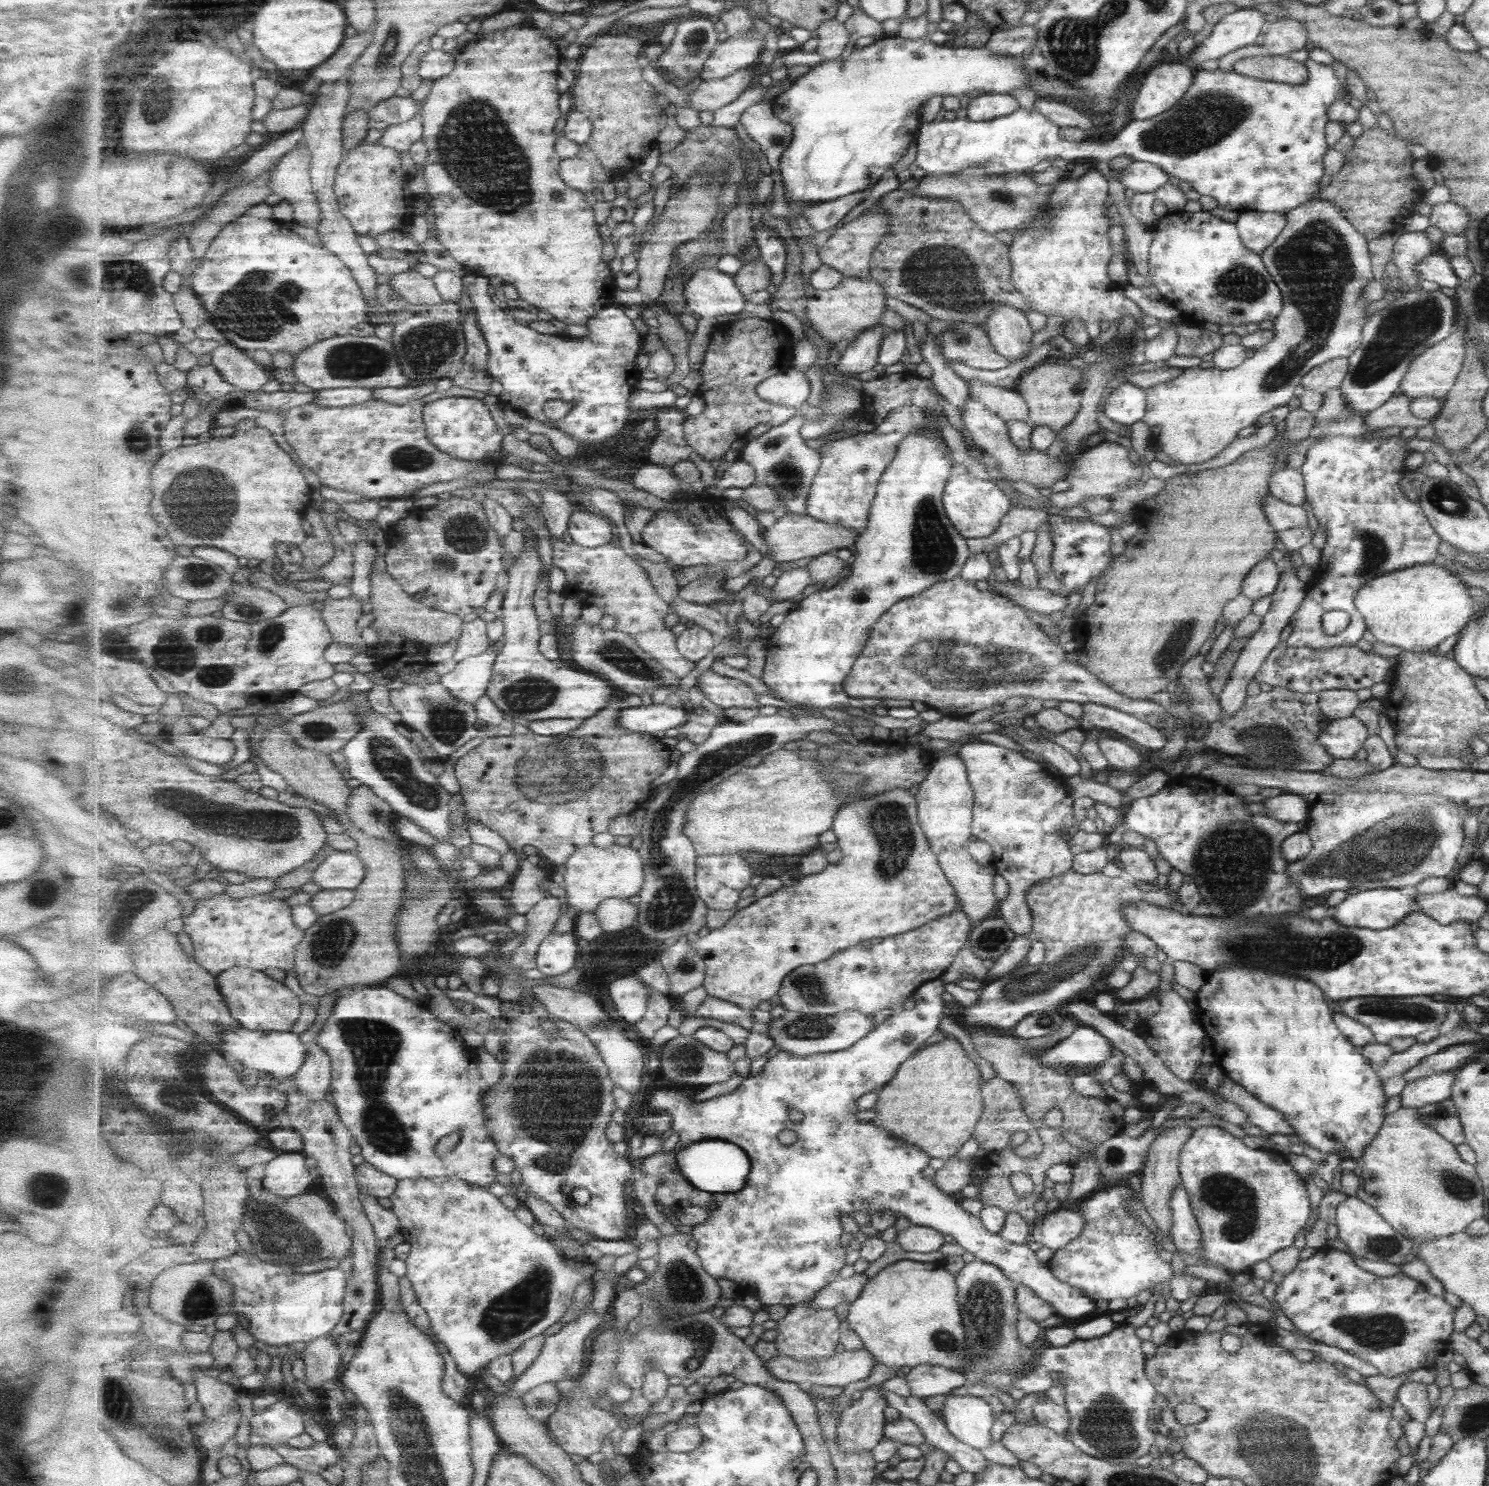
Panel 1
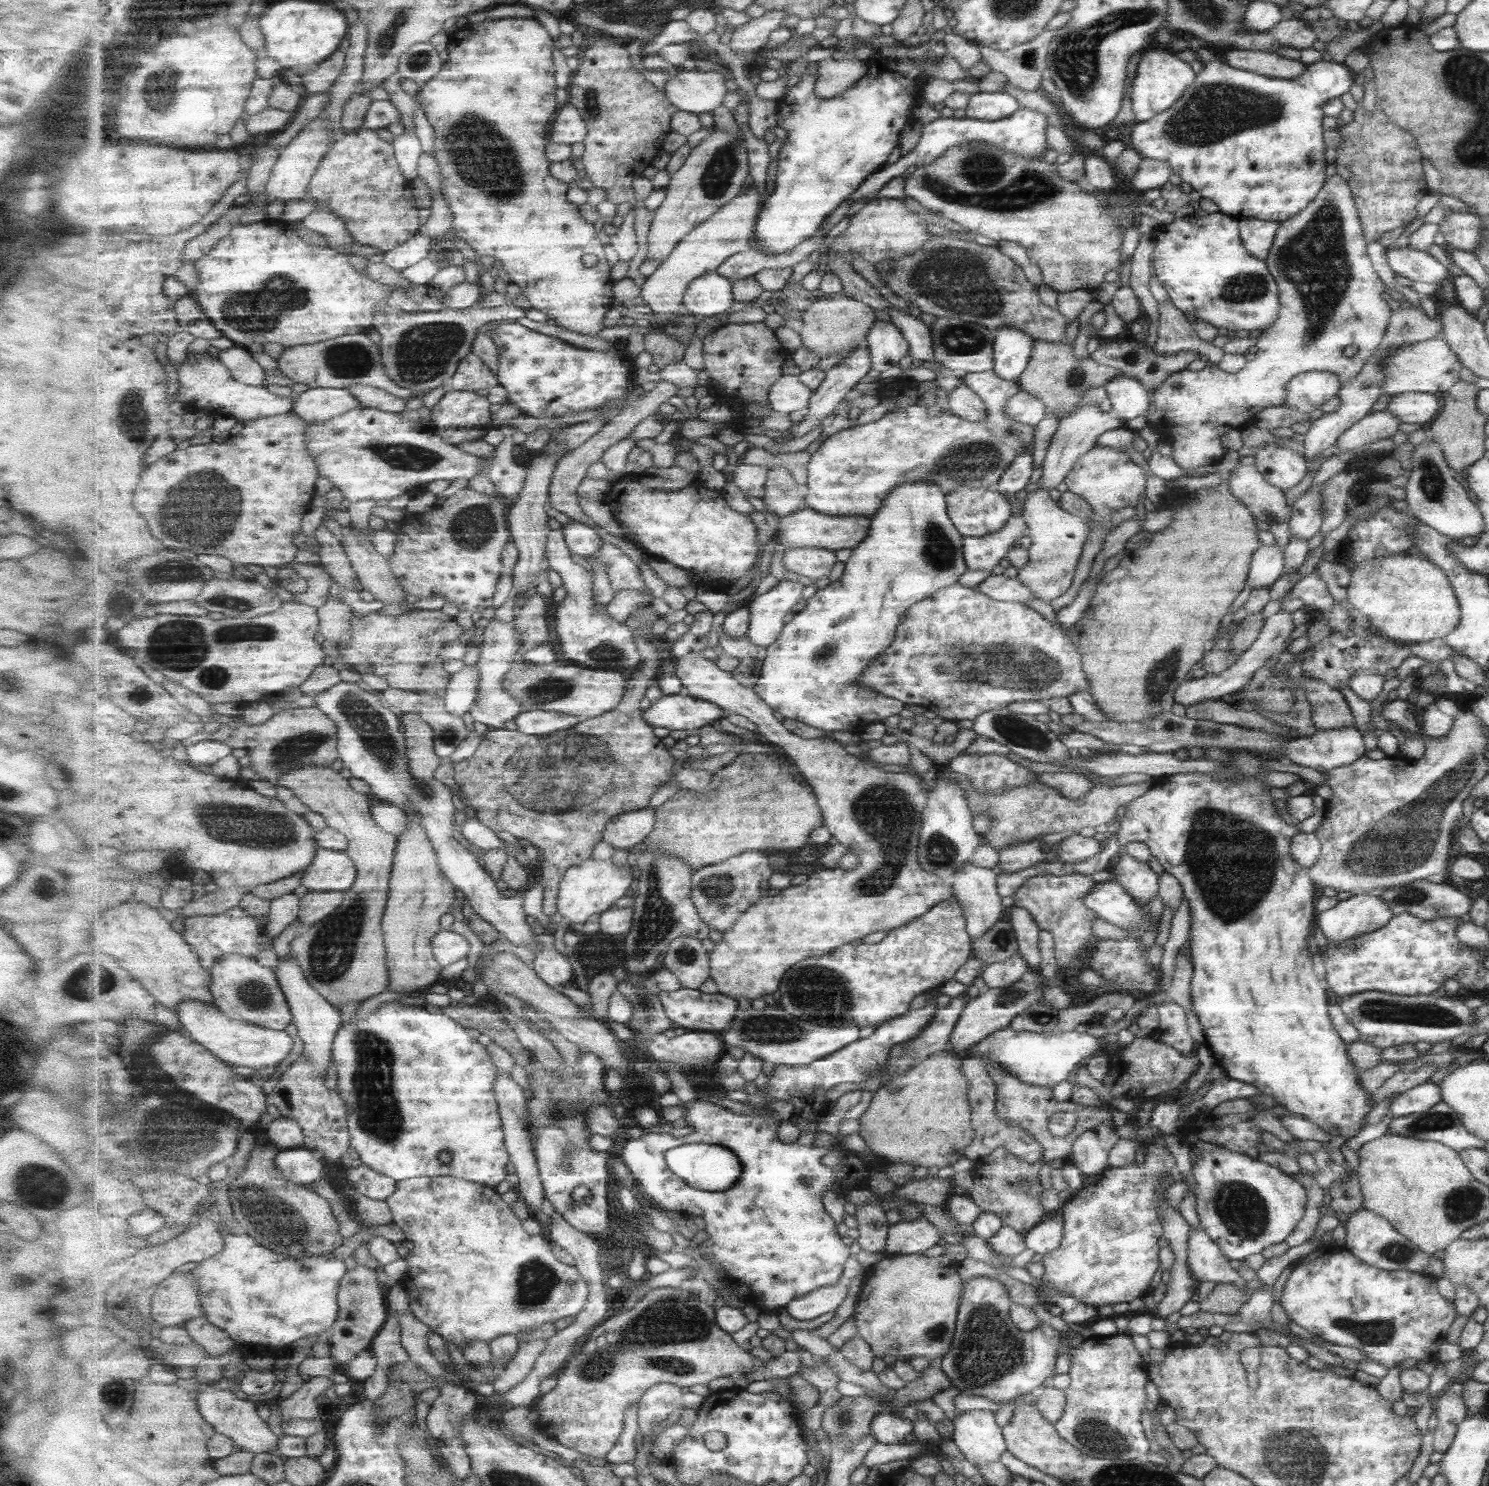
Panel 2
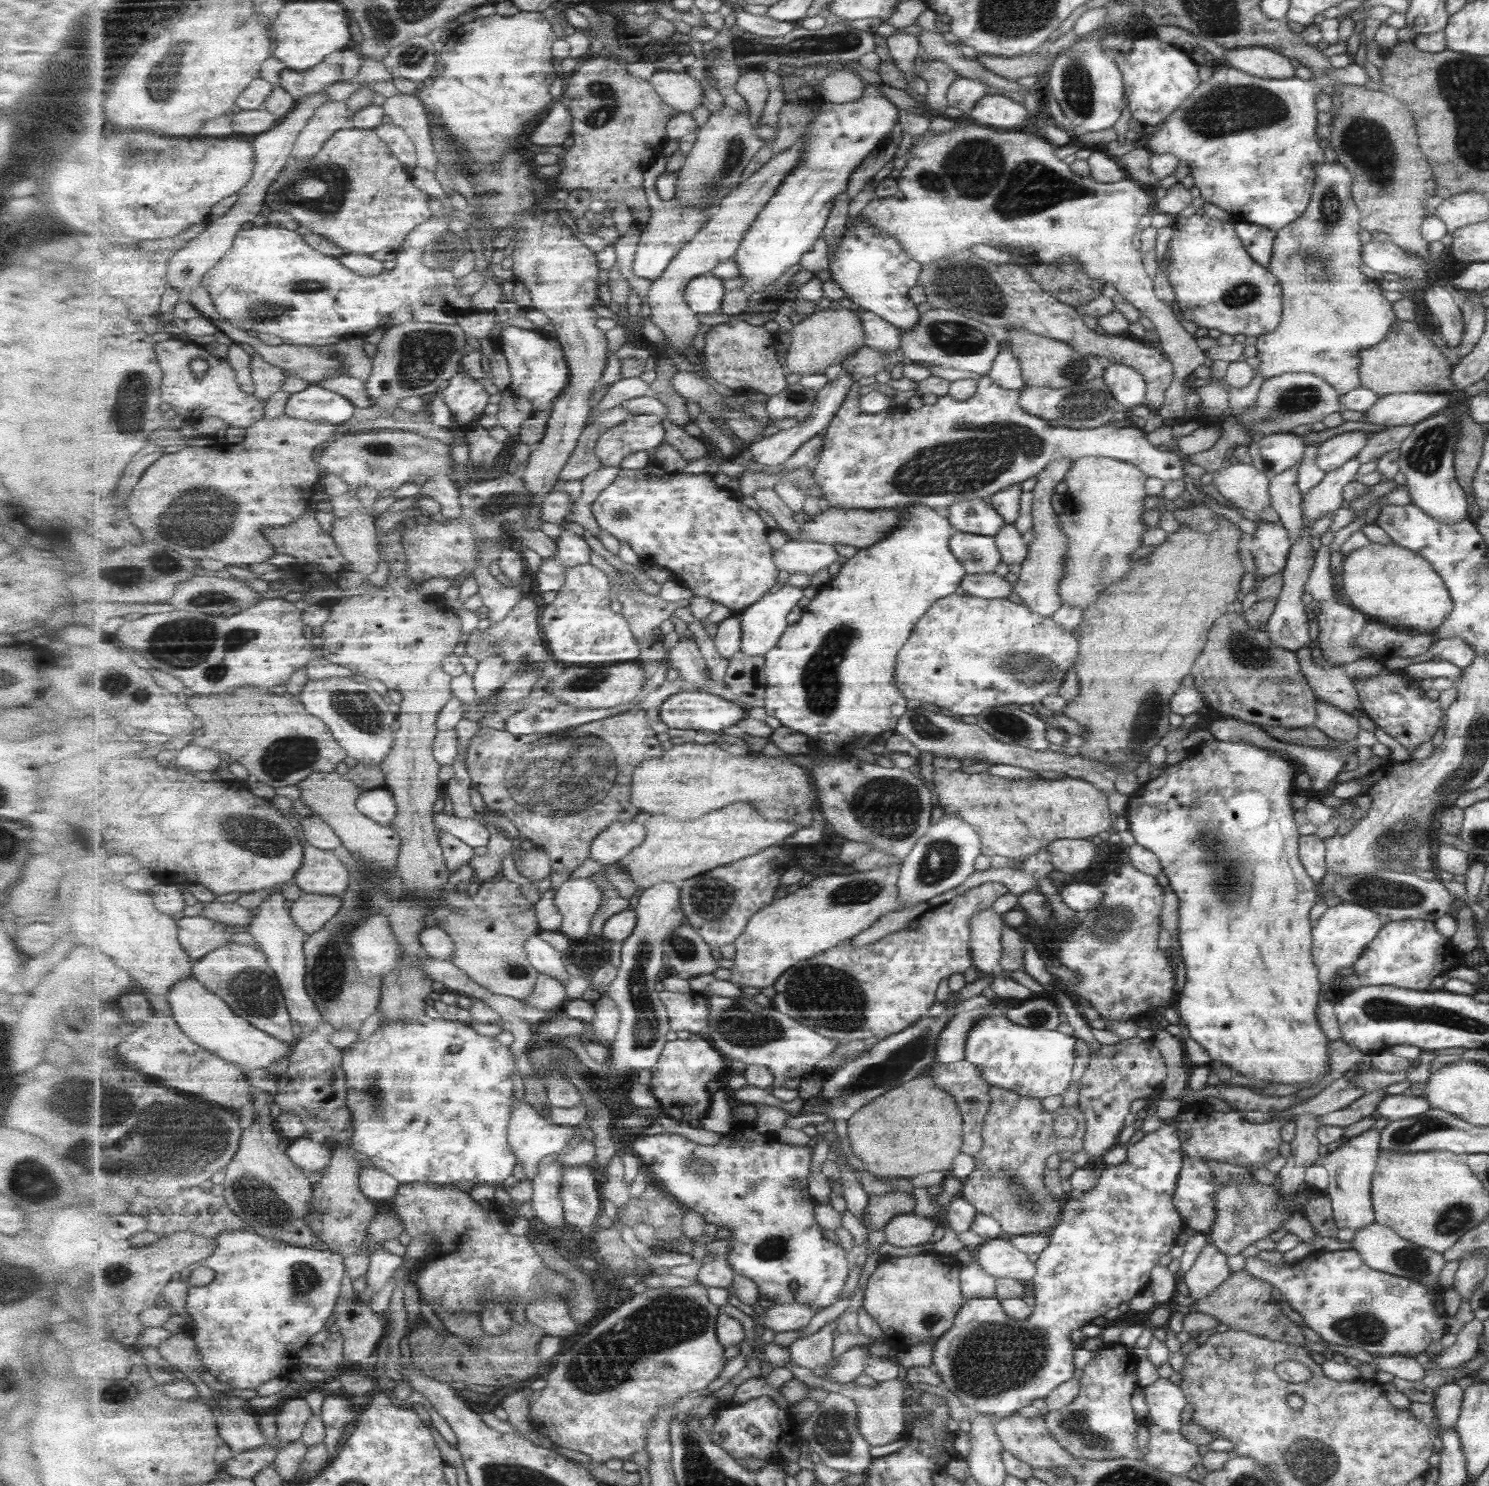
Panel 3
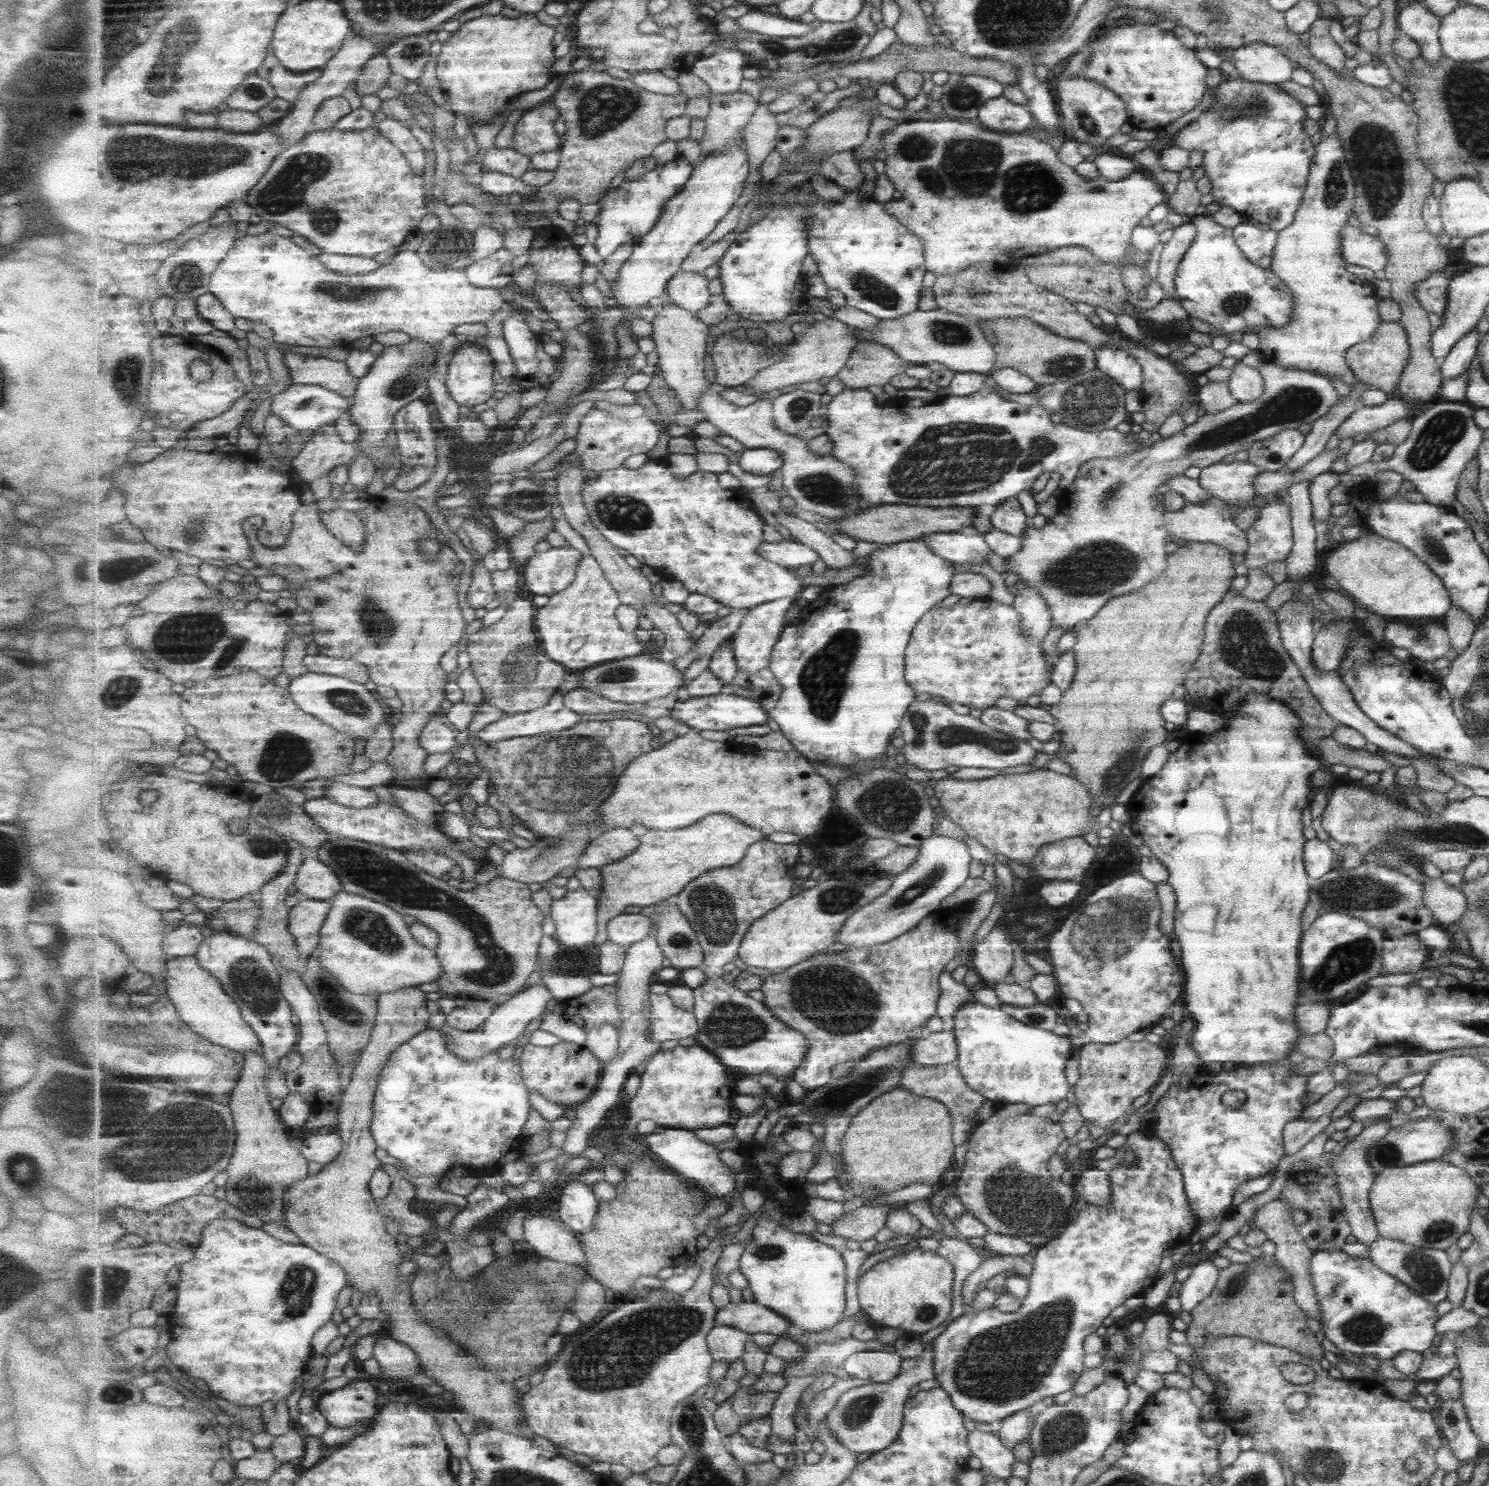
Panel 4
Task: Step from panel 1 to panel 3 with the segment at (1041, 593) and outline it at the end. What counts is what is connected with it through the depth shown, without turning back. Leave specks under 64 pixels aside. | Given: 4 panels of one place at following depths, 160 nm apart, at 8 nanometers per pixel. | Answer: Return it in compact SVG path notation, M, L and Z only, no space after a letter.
M969 574L962 580L960 587L965 594L993 600L1003 598L1011 594L1013 585L1005 581L1003 577L991 574Z

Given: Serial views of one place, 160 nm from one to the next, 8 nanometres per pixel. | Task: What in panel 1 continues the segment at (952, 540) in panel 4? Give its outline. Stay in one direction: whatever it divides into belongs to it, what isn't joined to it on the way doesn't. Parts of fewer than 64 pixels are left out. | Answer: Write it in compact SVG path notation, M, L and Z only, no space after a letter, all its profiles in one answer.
M1012 507L1003 516L1000 526L987 538L970 538L968 547L972 556L982 552L993 552L995 548L1009 540L1012 536L1018 536L1020 531L1036 531L1041 525L1045 525L1049 514L1042 508Z

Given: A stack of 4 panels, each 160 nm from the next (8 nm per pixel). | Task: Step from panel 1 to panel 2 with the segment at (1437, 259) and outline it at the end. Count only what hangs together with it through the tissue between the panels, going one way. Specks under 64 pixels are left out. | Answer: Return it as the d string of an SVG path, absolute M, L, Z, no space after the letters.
M1409 247L1385 248L1389 269L1413 282L1429 282L1439 287L1443 280L1450 278L1443 264L1439 264L1427 252L1418 252Z

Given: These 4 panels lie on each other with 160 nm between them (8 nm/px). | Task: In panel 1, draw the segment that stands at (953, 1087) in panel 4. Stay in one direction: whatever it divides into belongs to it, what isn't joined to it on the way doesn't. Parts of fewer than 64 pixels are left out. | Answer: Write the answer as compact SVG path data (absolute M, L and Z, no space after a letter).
M993 1077L984 1081L982 1095L985 1103L984 1114L974 1132L978 1147L985 1150L987 1154L995 1154L1002 1149L1005 1151L1007 1145L1010 1144L1009 1136L1013 1132L1023 1132L1025 1142L1019 1148L1022 1159L1031 1160L1031 1158L1037 1158L1042 1150L1041 1140L1036 1133L1037 1128L1028 1119L1028 1115L1021 1106L1017 1089L1012 1084L1009 1084L1009 1081Z

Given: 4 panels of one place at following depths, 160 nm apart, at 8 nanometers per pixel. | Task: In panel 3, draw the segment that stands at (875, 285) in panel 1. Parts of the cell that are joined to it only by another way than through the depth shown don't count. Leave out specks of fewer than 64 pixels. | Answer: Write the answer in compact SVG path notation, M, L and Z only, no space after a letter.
M838 306L837 308L829 307L820 311L815 311L813 315L802 317L792 328L792 343L787 353L787 360L783 362L787 374L796 373L802 376L809 376L809 374L822 373L827 366L831 364L842 364L852 356L856 355L856 352L866 345L866 336L864 325L861 324L861 312Z

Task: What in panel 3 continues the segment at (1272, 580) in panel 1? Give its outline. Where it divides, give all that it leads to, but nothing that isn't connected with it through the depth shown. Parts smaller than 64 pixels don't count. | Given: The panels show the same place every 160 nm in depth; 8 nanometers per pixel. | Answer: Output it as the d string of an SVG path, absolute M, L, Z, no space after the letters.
M1262 520L1256 523L1257 529L1249 550L1253 557L1254 573L1264 579L1282 572L1291 540L1280 524Z

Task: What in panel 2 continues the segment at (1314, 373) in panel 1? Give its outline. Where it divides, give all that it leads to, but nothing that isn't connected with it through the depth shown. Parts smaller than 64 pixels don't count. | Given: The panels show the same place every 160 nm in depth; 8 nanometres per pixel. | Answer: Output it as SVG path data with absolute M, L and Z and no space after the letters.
M1330 372L1297 374L1286 383L1282 406L1307 415L1307 412L1319 408L1321 403L1335 397L1339 387L1338 376Z

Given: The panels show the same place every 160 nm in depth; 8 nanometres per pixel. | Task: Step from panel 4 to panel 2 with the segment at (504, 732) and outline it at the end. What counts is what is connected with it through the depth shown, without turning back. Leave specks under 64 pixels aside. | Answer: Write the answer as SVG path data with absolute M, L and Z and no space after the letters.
M541 710L522 712L514 720L517 730L531 736L551 735L576 726L579 721L577 717Z

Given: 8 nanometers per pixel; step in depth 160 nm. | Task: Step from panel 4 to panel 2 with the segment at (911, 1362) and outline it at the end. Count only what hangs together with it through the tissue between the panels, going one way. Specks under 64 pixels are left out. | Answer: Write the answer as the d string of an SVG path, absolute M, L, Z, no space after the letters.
M887 1410L873 1419L872 1435L877 1437L879 1443L904 1443L911 1432L914 1432L914 1423L911 1420L897 1417Z

